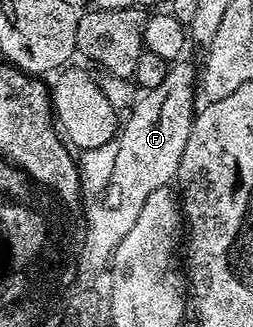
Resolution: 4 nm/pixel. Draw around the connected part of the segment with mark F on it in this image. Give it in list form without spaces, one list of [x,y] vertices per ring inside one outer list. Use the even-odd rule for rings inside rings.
[[[183,57],[175,59],[170,63],[168,73],[164,77],[164,81],[156,88],[147,90],[128,111],[124,122],[121,124],[120,130],[116,136],[118,148],[116,149],[116,166],[112,168],[112,177],[108,177],[108,181],[122,181],[122,205],[116,205],[116,209],[110,209],[106,213],[106,235],[98,237],[94,241],[94,251],[90,254],[94,255],[96,261],[104,261],[109,264],[114,257],[114,251],[120,245],[120,241],[124,239],[128,233],[128,229],[132,229],[132,225],[136,223],[136,217],[140,215],[140,208],[144,205],[144,201],[148,201],[148,193],[161,187],[170,187],[175,182],[178,166],[180,165],[180,157],[184,157],[184,145],[188,145],[188,133],[194,124],[194,116],[196,114],[196,106],[194,107],[194,95],[196,99],[196,67],[188,61],[189,58]]]

